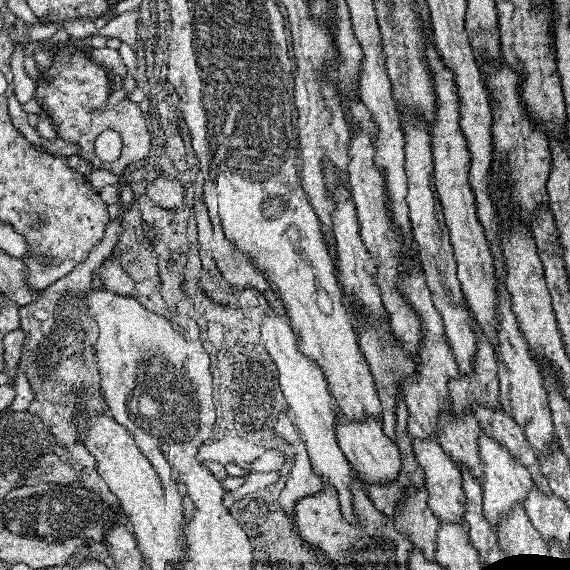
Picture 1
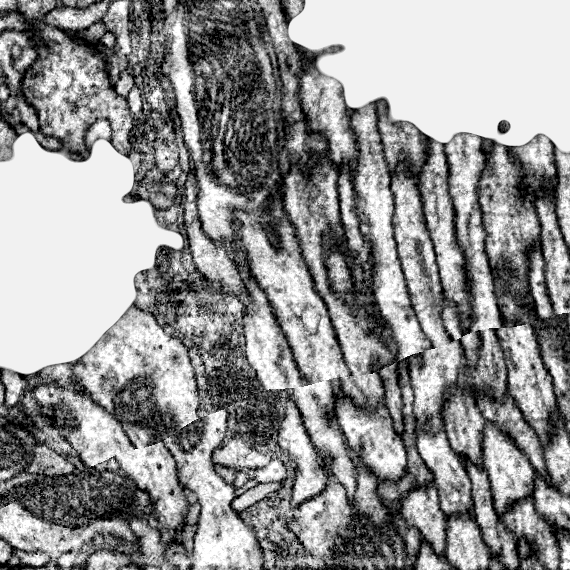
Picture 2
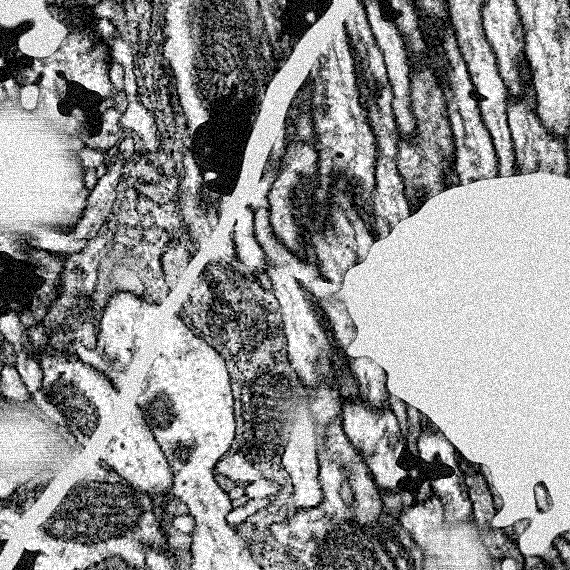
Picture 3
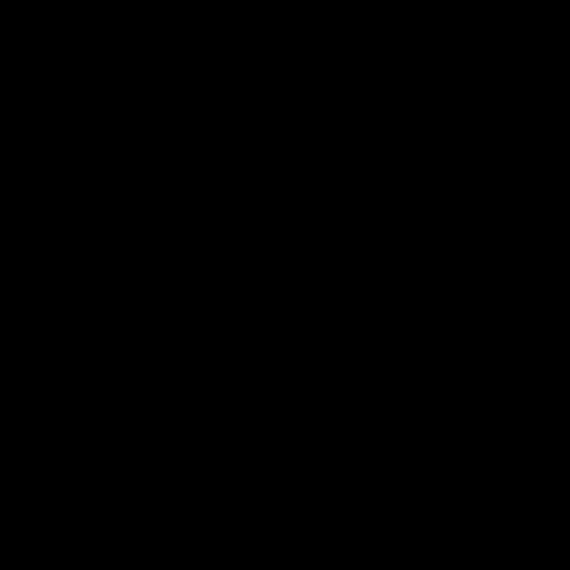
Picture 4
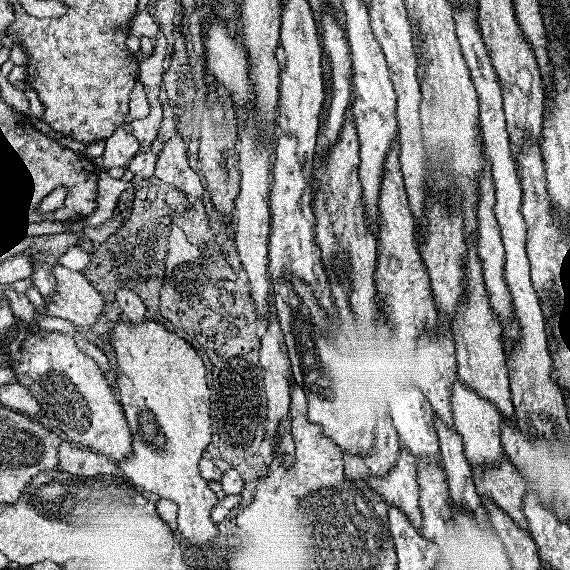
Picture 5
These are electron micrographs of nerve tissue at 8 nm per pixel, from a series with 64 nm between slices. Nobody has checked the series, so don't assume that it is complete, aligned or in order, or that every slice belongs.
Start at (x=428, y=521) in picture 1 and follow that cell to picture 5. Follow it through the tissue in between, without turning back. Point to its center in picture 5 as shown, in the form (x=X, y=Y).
(x=400, y=488)

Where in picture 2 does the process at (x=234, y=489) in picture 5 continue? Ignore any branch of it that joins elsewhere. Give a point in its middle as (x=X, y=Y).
(x=278, y=470)

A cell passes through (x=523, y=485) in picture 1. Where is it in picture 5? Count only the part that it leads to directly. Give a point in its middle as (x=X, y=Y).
(x=479, y=423)

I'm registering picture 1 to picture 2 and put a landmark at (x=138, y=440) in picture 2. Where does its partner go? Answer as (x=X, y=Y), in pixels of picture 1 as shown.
(x=149, y=447)

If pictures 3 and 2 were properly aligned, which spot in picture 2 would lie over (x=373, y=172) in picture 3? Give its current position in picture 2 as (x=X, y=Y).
(x=361, y=179)

